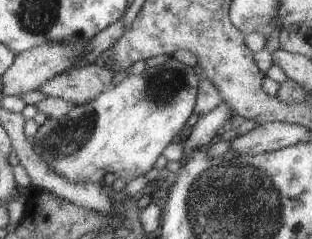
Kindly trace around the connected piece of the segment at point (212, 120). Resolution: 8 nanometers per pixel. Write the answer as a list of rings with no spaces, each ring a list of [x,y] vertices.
[[[221,101],[213,111],[200,115],[196,123],[191,127],[191,132],[184,141],[183,160],[196,149],[207,147],[221,134],[221,127],[232,114],[225,101]]]

